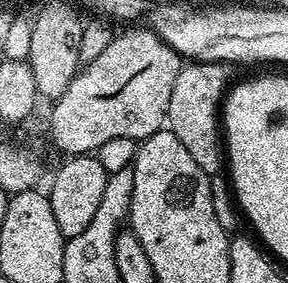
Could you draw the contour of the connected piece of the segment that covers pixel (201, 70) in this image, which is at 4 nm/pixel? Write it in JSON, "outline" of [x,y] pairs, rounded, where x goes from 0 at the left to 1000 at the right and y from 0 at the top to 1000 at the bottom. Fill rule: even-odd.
{"outline":[[[653,216],[611,272],[580,385],[580,445],[656,534],[684,587],[726,622],[757,618],[774,583],[774,509],[760,392],[795,314],[785,230],[753,219]]]}

